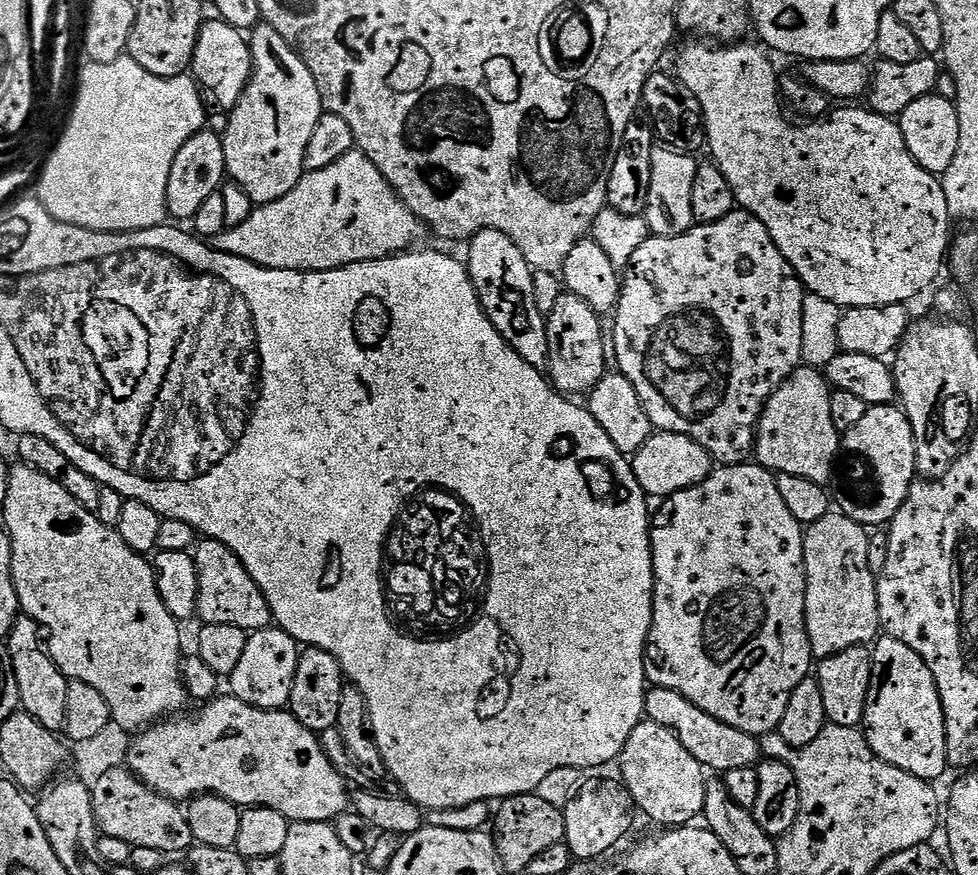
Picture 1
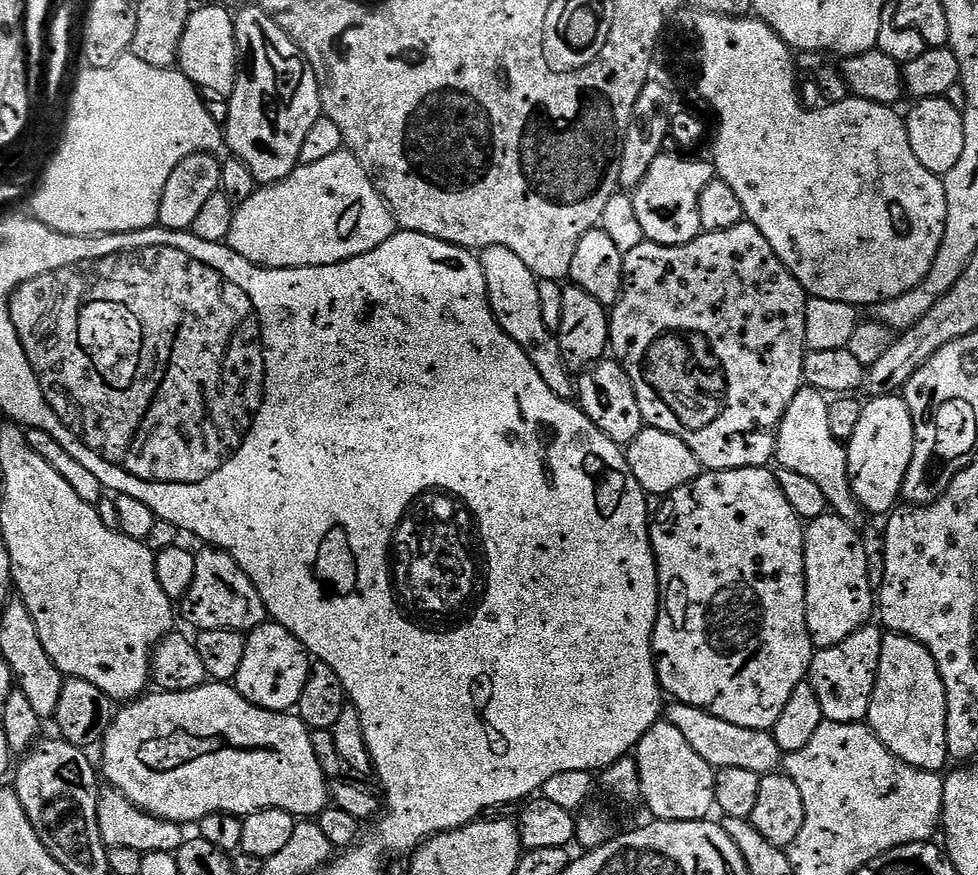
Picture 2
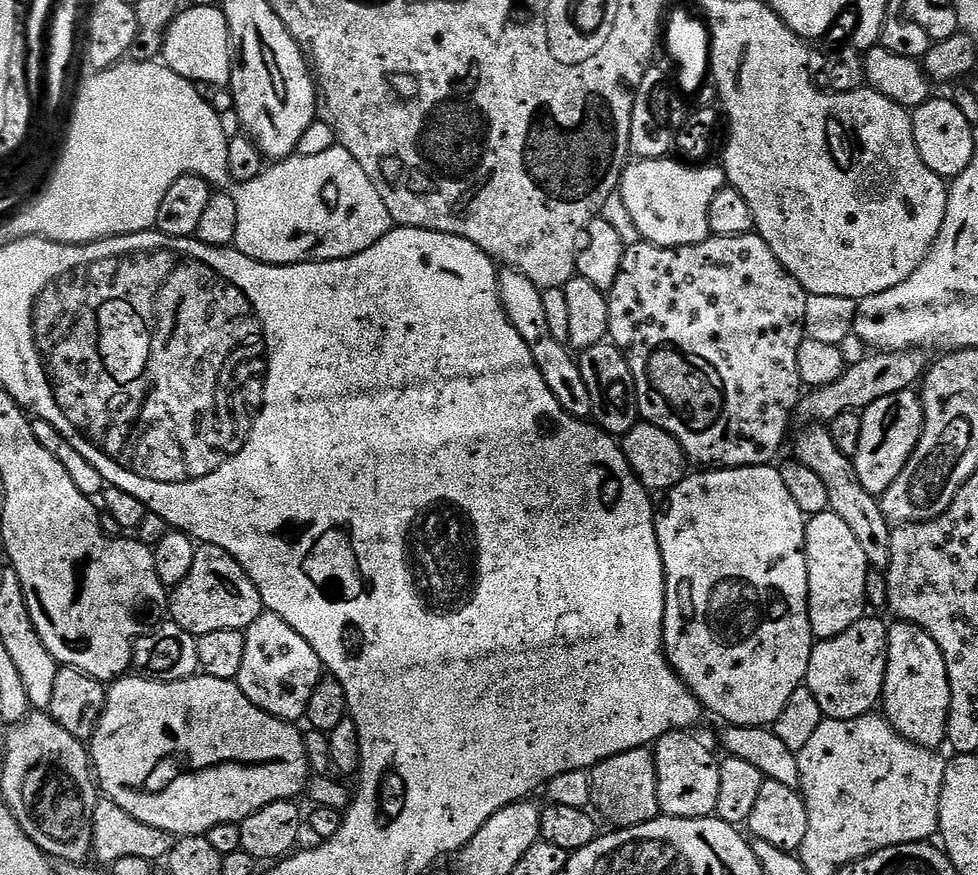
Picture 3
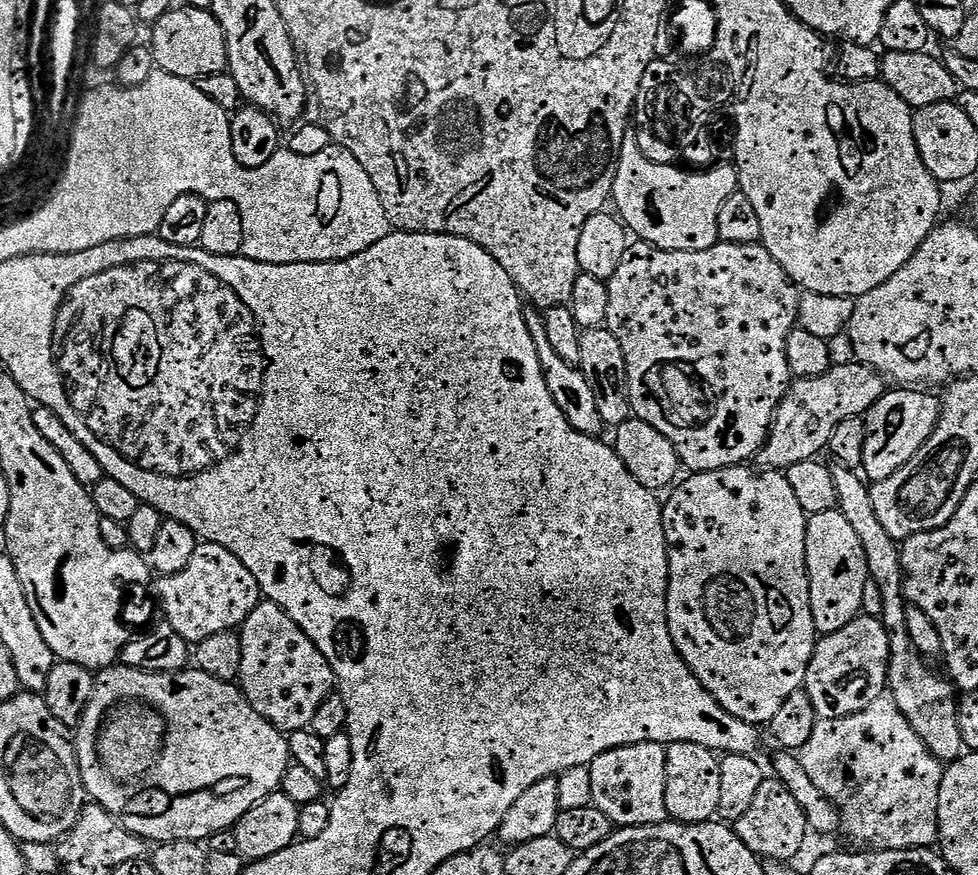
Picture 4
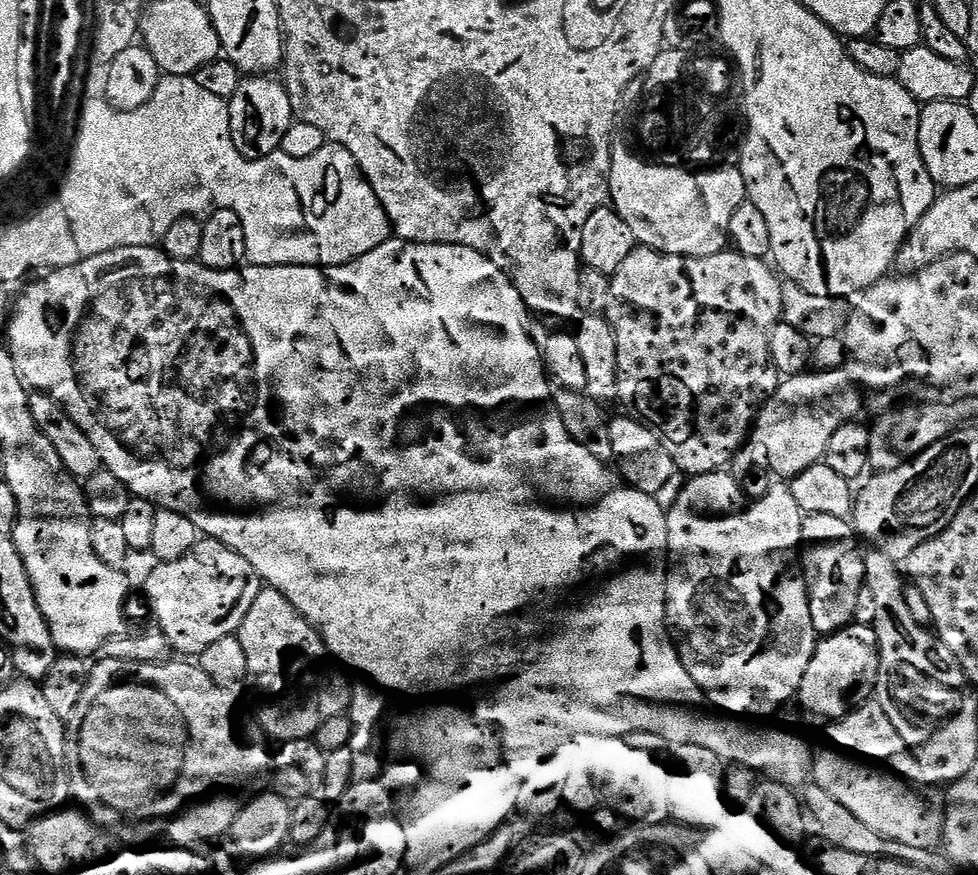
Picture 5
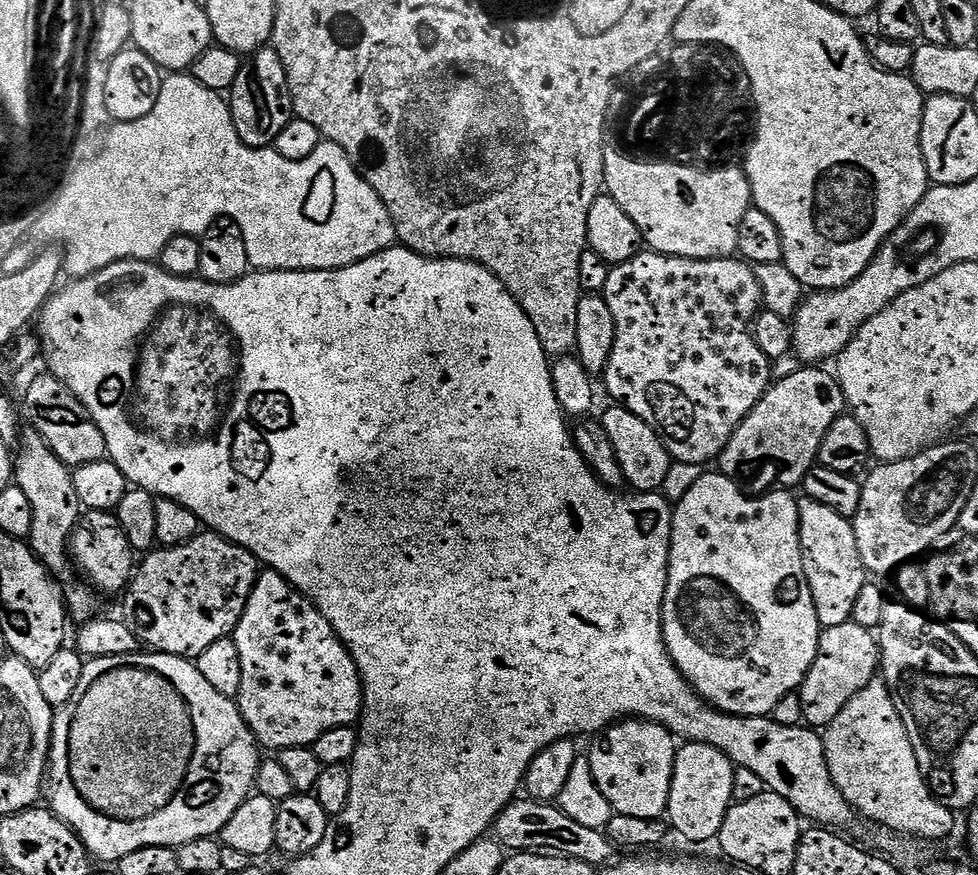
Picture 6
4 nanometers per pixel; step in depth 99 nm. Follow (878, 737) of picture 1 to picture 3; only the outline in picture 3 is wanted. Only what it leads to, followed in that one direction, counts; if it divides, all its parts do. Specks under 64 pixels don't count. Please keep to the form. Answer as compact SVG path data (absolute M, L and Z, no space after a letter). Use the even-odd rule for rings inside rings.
M904 621L889 625L887 644L887 670L881 696L883 715L908 741L923 748L939 749L947 739L948 714L952 706L952 691L942 650L921 627Z

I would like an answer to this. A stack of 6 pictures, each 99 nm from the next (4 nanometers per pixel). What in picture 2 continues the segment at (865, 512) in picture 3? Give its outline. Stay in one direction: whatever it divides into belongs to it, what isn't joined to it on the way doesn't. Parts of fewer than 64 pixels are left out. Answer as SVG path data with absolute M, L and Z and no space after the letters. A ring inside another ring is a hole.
M805 386L800 389L798 394L794 394L794 402L790 402L790 406L782 418L780 429L776 435L776 454L774 460L779 467L785 468L786 470L794 470L794 474L803 474L805 478L810 478L810 482L818 482L822 494L826 494L829 509L831 509L835 515L843 518L847 524L860 526L860 523L866 519L866 513L850 486L847 447L845 447L841 440L834 438L834 434L830 430L829 403L829 397L825 395L825 393L819 392L817 388Z

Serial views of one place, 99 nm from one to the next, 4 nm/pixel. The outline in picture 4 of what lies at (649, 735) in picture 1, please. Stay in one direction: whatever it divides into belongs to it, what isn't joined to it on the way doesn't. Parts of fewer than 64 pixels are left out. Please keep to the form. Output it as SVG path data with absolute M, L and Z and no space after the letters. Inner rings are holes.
M694 742L667 745L665 802L669 817L681 824L706 824L719 813L722 774L717 753Z

